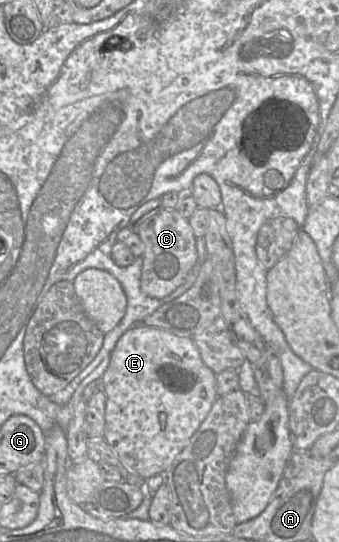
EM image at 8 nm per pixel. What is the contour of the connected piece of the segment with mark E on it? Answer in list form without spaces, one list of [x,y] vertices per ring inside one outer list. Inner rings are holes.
[[[143,324],[131,327],[120,337],[101,379],[106,395],[104,440],[128,469],[145,480],[165,472],[187,446],[218,398],[216,373],[205,365],[192,338]]]

